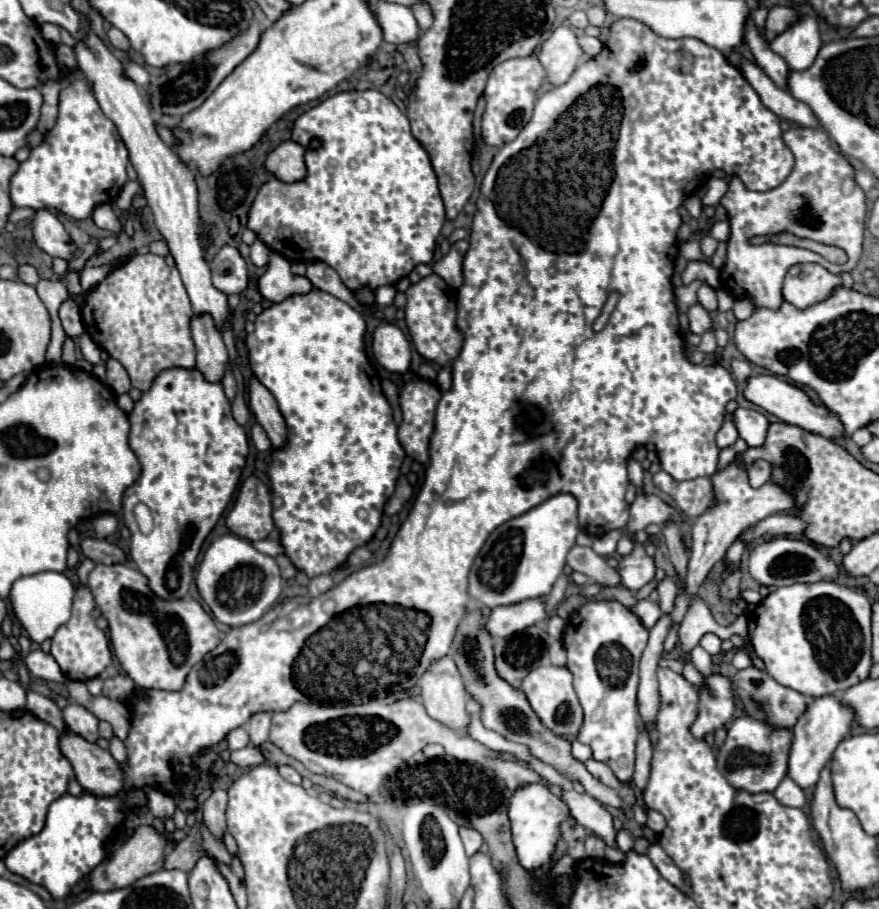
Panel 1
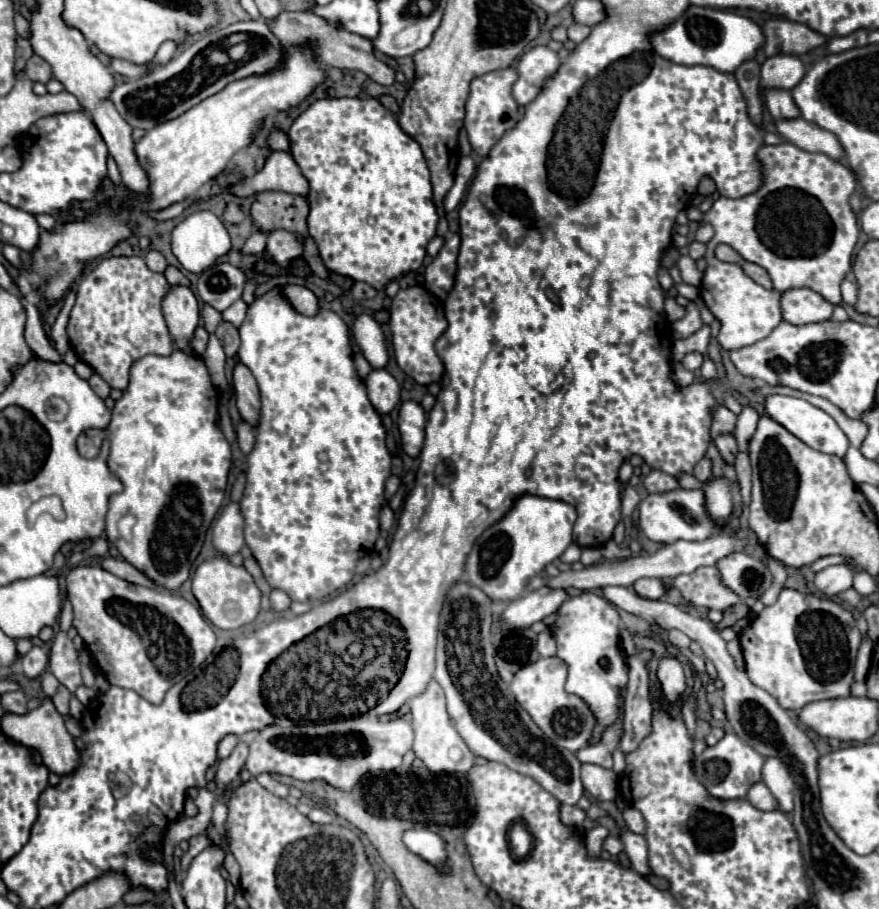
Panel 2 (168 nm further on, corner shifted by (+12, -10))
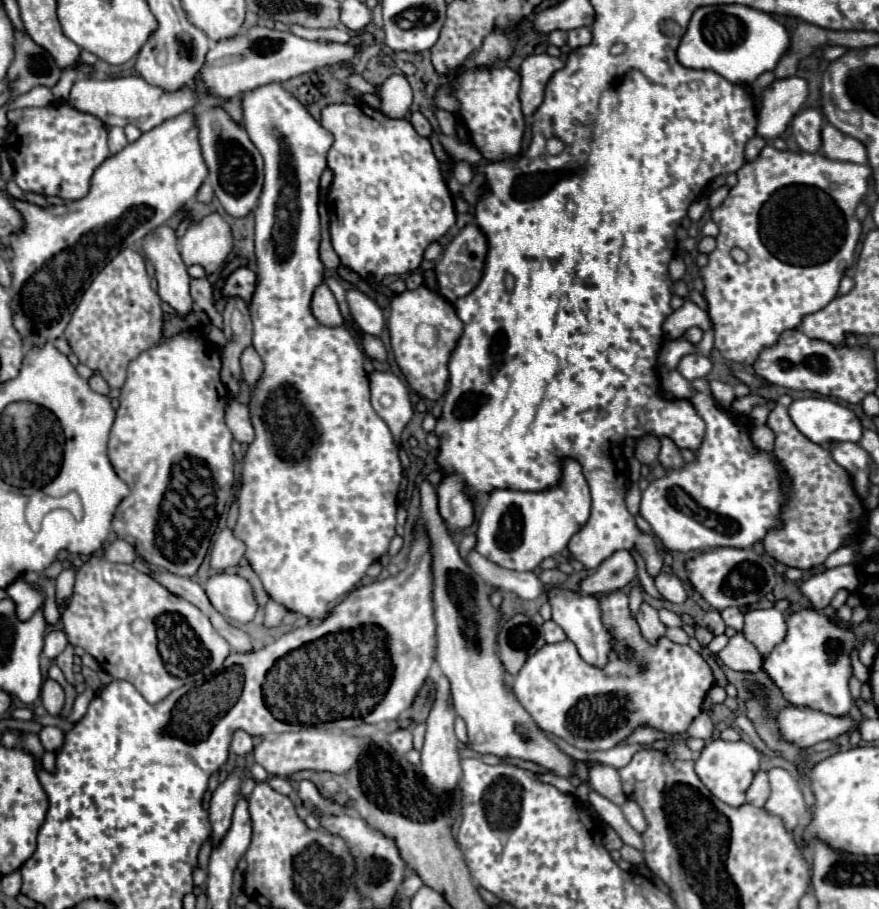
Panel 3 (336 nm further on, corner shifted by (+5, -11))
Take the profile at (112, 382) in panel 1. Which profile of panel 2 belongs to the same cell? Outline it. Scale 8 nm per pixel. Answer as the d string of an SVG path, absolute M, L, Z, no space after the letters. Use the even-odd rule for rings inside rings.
M92 374L90 380L88 380L88 384L92 386L92 390L94 390L100 398L106 398L106 396L110 394L110 386L108 386L108 384L98 376L98 374Z

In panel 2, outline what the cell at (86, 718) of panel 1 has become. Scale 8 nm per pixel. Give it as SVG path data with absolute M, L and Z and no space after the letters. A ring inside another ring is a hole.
M58 686L58 690L56 690L56 694L52 696L52 702L54 702L54 706L58 708L58 712L60 714L68 714L68 702L70 702L70 690L66 688L66 686Z

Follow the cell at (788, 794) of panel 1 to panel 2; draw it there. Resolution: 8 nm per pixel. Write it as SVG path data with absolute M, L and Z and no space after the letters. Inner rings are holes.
M756 782L748 794L746 794L746 800L758 808L758 810L776 810L776 804L774 804L774 796L770 796L770 790L762 784L762 782Z

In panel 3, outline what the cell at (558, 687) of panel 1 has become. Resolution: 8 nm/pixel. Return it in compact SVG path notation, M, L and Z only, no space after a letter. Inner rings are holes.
M615 591L599 599L603 621L613 629L617 655L629 647L627 659L617 657L605 669L585 665L571 641L543 645L521 667L513 691L537 725L585 751L607 751L619 745L635 727L649 725L665 733L681 733L699 715L701 703L713 685L713 673L699 653L689 645L677 645L667 637L651 647L639 633L629 613L629 597ZM641 661L647 667L641 673Z

